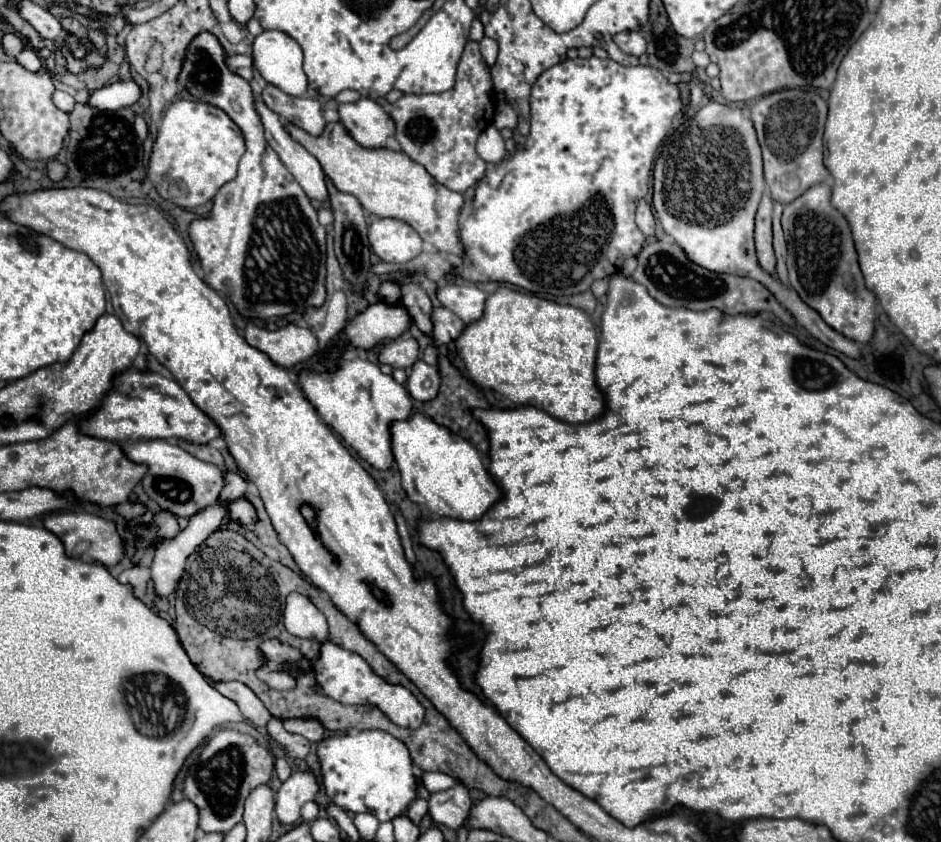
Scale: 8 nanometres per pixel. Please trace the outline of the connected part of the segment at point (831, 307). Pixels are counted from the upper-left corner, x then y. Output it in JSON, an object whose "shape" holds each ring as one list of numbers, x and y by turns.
{"shape":[[819,183,783,209,781,225,789,251,789,283,831,329,857,343,869,343,875,323,875,295,863,283,849,223,833,209,829,199,831,187]]}

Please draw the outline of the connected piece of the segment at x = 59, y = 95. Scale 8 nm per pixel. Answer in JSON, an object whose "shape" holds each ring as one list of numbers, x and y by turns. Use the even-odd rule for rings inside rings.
{"shape":[[55,91,53,103,55,103,61,111,65,111,65,113,71,113,73,107,75,107,75,99,73,99,69,93,63,93,63,91]]}

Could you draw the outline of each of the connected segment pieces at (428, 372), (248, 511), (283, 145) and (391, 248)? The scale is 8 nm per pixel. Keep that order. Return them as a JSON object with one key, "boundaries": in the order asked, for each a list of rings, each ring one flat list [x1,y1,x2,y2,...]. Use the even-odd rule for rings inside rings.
{"boundaries":[[[417,361,407,379,407,391,413,399,425,403,425,401,431,401,437,397,439,383,441,383,441,379,439,379,437,367,427,365,425,361]],[[241,497,241,499,233,501,233,505,231,505,231,519,235,519,235,521,249,527,249,525,253,525,257,521,257,515,255,515,253,505,247,499]],[[255,101,255,111,261,117,265,139,273,147,273,151,279,155,281,163,287,167,287,171,295,177,295,181,303,187,309,199,317,199,321,203,329,201,329,193,325,187,325,173,319,165,319,161,297,141,291,139,287,133,281,117,267,109,263,101]],[[377,219,369,225,369,243,387,263,407,263,421,253,419,233,399,219]]]}

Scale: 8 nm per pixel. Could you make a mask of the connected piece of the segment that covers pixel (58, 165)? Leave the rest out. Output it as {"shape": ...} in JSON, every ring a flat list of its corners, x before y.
{"shape":[[53,159,53,161,47,163,47,177,49,177,51,181,59,183,59,181,63,181,67,175,69,175,69,169,67,169,65,163,61,163,61,161,57,161,57,159]]}

